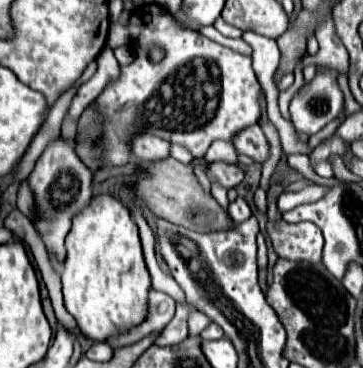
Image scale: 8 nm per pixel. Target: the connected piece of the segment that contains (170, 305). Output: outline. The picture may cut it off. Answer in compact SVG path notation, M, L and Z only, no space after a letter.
M151 289L149 291L149 301L147 301L147 319L139 325L133 327L133 331L125 331L123 335L115 335L115 339L109 339L107 345L115 351L127 345L133 345L137 341L141 341L143 337L151 335L151 333L159 333L161 329L165 329L165 325L173 319L175 315L175 301L161 291Z

